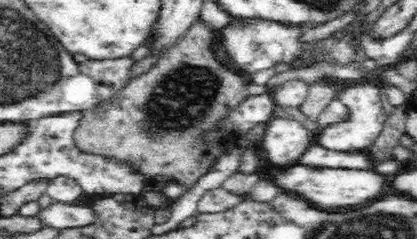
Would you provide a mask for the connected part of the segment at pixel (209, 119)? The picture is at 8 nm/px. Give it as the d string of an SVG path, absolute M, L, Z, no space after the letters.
M202 19L196 20L180 43L164 52L158 63L143 76L133 79L100 104L81 111L80 120L73 132L76 146L87 153L128 161L135 165L136 169L146 173L148 179L165 177L178 183L186 183L188 188L192 188L194 182L211 167L215 158L227 147L227 143L221 146L198 146L194 140L249 96L247 78L234 74L234 71L214 55L212 44L216 43L216 38L216 29L206 25Z

